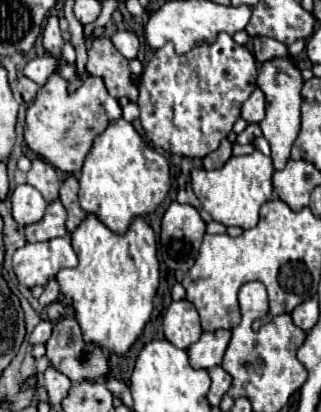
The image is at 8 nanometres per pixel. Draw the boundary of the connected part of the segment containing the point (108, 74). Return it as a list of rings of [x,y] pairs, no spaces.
[[[100,36],[88,50],[86,70],[90,76],[100,76],[106,82],[106,90],[112,98],[130,98],[136,102],[138,88],[132,84],[132,74],[128,60],[116,50],[110,38]]]

